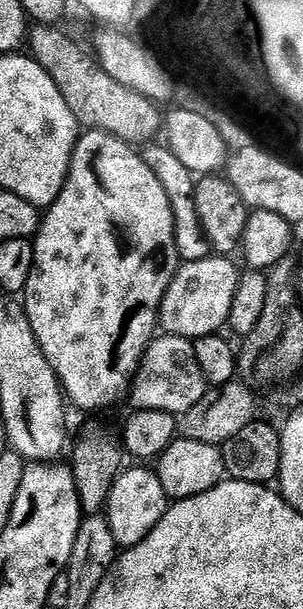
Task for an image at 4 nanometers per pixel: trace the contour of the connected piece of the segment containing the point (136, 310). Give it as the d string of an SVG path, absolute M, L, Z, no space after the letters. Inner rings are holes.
M85 129L77 137L76 147L72 150L72 159L68 164L68 175L64 181L62 192L56 198L56 203L47 207L42 221L34 237L34 264L30 272L30 280L26 280L26 288L22 295L22 303L30 328L45 354L50 368L56 373L67 401L72 402L80 410L108 410L120 401L129 397L132 382L139 371L141 358L147 352L158 334L160 321L160 305L166 296L174 271L178 266L178 251L176 249L176 221L172 215L171 202L163 191L162 184L154 172L143 162L141 155L127 142L118 136L101 130Z

